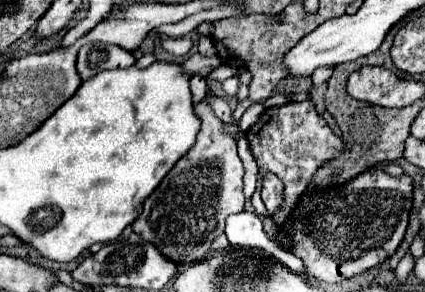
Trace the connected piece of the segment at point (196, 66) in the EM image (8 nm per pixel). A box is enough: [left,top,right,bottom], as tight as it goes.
[181,53,221,75]

